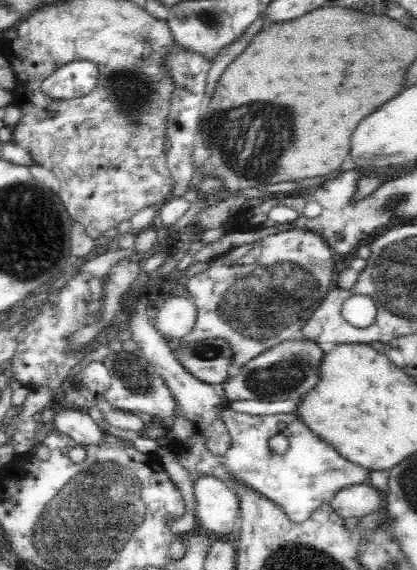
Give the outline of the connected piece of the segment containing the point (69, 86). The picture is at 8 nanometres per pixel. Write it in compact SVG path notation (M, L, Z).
M89 60L73 61L55 70L40 88L53 98L83 98L97 87L100 72Z

